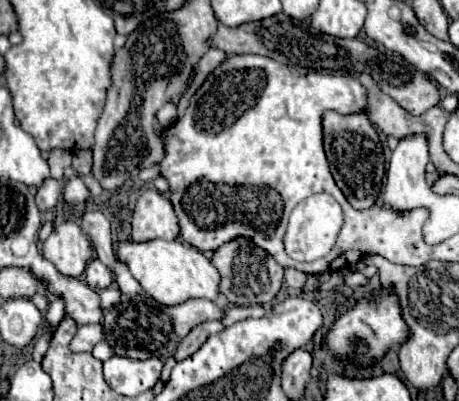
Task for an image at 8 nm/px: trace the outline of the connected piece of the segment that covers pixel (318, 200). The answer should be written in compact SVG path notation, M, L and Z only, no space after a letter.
M314 194L310 198L306 198L291 213L288 232L286 232L286 238L284 238L286 253L293 259L307 262L325 256L334 246L334 242L336 242L336 238L342 230L342 224L344 224L342 208L330 194Z

